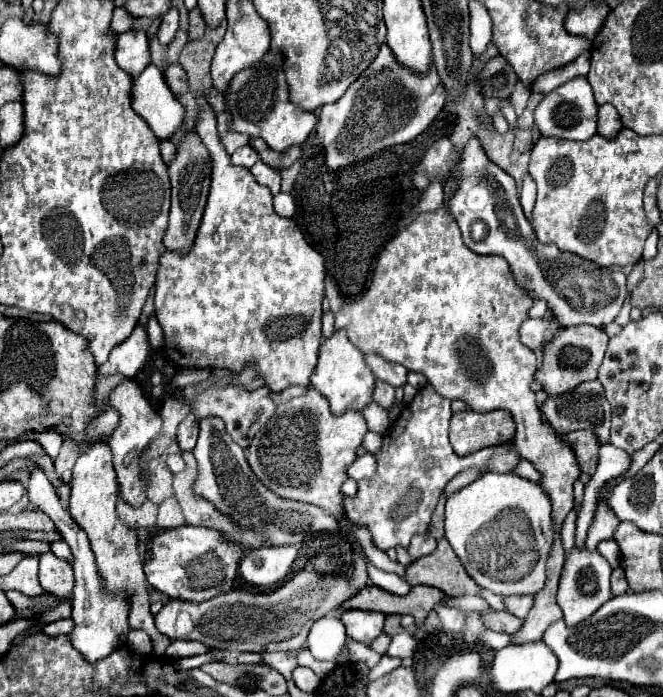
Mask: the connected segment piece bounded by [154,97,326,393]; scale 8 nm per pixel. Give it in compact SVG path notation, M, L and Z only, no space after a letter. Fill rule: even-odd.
M198 97L196 105L196 131L212 153L212 189L190 251L166 251L160 257L154 305L164 333L162 349L178 369L242 371L246 363L252 363L260 369L266 385L276 393L290 385L308 387L322 339L324 257L308 245L292 219L284 219L274 211L272 195L256 183L250 169L230 165L230 155L224 151L218 137L214 109L204 97Z

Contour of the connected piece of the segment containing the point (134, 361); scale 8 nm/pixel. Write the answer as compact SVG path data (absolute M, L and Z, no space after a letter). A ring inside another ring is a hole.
M138 323L132 335L110 353L108 361L102 367L98 367L98 375L120 373L124 377L134 377L144 367L150 351L152 351L152 345L150 345L146 327Z

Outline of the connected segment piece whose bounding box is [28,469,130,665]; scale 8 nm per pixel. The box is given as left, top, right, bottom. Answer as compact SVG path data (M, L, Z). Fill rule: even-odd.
M34 469L30 473L30 487L28 487L28 497L32 503L40 505L40 509L54 521L56 529L62 533L64 541L70 545L72 555L74 555L74 575L76 575L76 587L72 593L72 621L74 629L70 633L72 645L80 655L90 663L98 663L100 659L108 657L112 651L120 649L126 645L126 635L130 631L128 625L128 615L130 615L130 597L126 591L122 593L112 593L104 587L104 579L100 577L96 569L96 561L92 557L92 551L88 549L88 537L84 537L82 529L68 517L68 511L60 505L56 491L52 483L46 479L46 475L40 469Z

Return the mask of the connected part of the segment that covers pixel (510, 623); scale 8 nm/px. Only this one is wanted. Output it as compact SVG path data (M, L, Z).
M486 609L486 611L478 611L482 623L490 629L490 631L502 631L502 633L516 633L516 629L520 629L522 619L506 613L506 611L494 611L494 609Z

